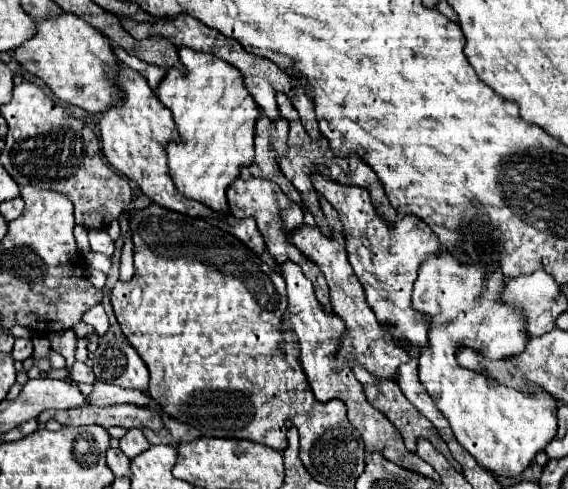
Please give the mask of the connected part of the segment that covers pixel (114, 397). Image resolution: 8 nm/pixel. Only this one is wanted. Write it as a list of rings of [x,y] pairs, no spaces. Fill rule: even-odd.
[[[95,381],[93,383],[93,391],[89,393],[89,403],[93,405],[121,405],[121,403],[137,403],[137,405],[149,405],[149,399],[145,393],[141,391],[133,391],[133,389],[125,389],[125,387],[117,387],[117,385],[109,385],[105,381]]]

